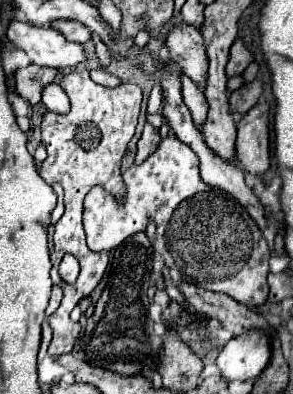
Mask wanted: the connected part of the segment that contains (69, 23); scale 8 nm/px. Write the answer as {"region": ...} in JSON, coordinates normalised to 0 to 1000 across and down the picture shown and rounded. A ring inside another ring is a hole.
{"region":[[[188,51],[188,56],[174,56],[174,71],[208,81],[242,107],[290,112],[311,102],[311,76],[297,76],[297,66],[249,56],[249,51]]]}

